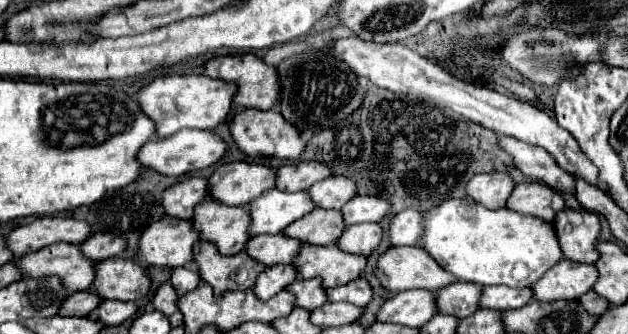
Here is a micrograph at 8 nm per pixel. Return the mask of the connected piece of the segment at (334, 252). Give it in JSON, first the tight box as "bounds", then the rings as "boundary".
{"bounds":[294,244,366,288],"boundary":[[[336,244],[330,246],[302,246],[294,264],[302,278],[320,276],[324,288],[336,288],[360,278],[366,270],[366,256],[346,254]]]}

